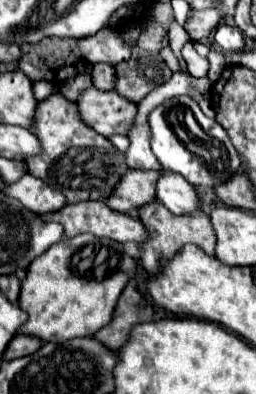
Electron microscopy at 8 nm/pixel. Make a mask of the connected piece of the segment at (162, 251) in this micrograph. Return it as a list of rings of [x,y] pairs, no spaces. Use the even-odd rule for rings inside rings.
[[[153,202],[139,210],[139,218],[149,232],[149,240],[141,244],[141,248],[143,248],[141,262],[143,262],[143,268],[151,276],[159,276],[161,268],[169,262],[169,258],[173,258],[185,244],[195,244],[201,250],[205,250],[209,256],[211,254],[215,256],[215,240],[217,238],[215,238],[215,232],[213,232],[213,226],[211,226],[211,220],[207,214],[193,212],[189,216],[175,216],[161,202]]]

